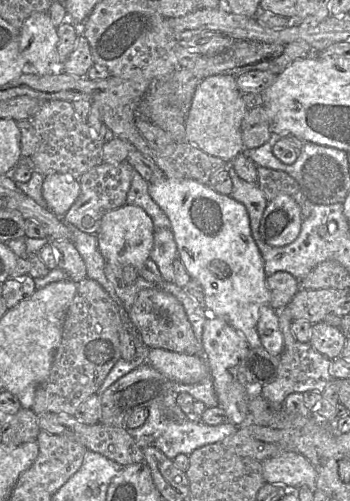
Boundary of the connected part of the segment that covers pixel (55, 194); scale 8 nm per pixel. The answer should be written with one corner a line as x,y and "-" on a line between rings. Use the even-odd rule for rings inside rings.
52,173
44,176
42,196
46,207
56,216
64,216
79,194
79,182
70,174

